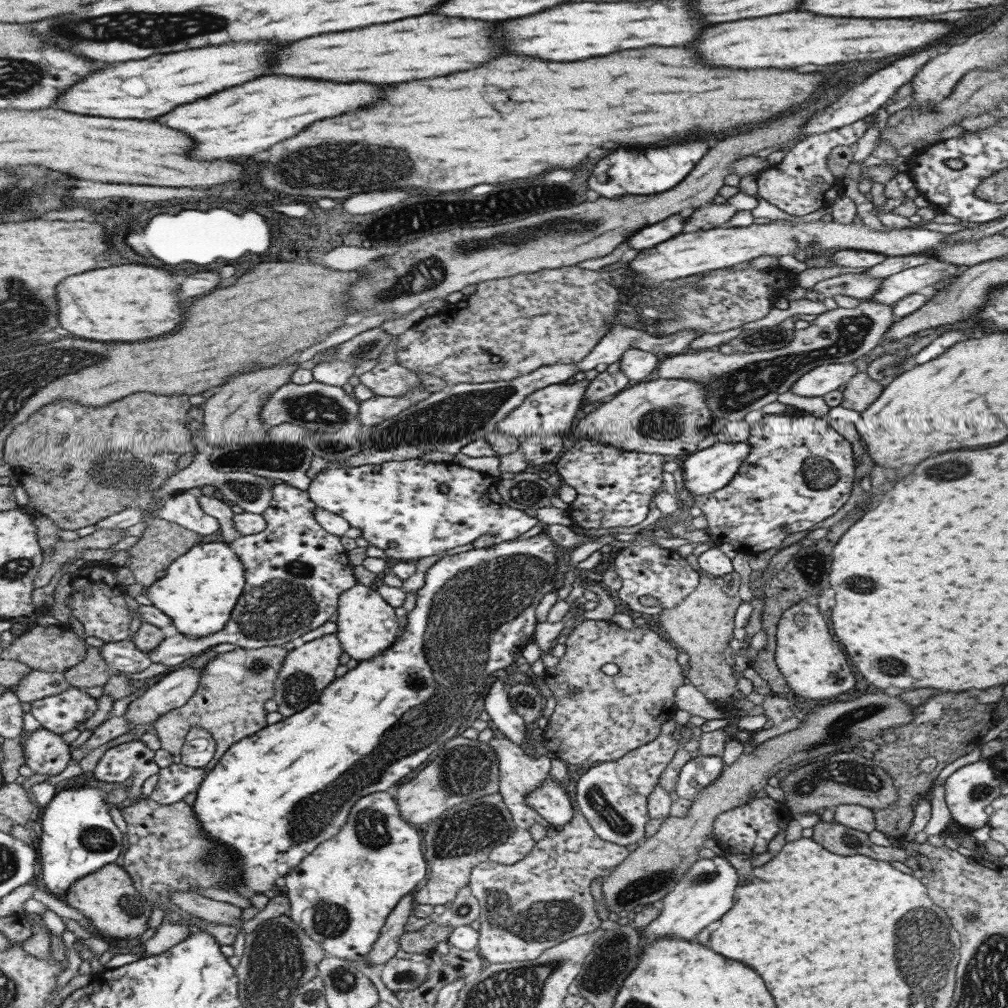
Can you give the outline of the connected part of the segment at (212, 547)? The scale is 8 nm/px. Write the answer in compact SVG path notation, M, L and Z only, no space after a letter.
M210 541L197 544L175 558L165 572L165 576L145 588L143 594L151 601L153 608L171 620L177 633L202 637L225 628L244 584L241 562L227 543Z

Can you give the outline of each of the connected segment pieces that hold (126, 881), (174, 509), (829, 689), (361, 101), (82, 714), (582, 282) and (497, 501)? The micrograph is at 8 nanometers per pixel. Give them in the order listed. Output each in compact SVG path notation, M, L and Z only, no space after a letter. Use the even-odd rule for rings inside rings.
M109 863L98 868L89 875L82 876L70 884L65 894L65 901L71 908L76 908L90 919L92 932L101 938L115 939L135 938L147 930L147 918L151 914L150 904L139 896L132 886L129 875L115 863Z
M186 490L171 494L151 515L203 536L215 532L218 528L218 520L205 514L199 508L195 496Z
M798 599L798 602L792 605L790 607L784 607L786 611L782 612L774 630L774 661L784 676L783 680L787 682L791 698L799 697L800 699L807 698L807 700L827 700L828 698L835 698L847 692L855 684L855 676L851 674L851 668L849 668L849 664L845 660L845 654L841 652L839 644L829 634L827 624L823 622L818 608L803 599Z
M261 76L247 84L199 98L191 104L181 104L155 118L155 122L189 134L195 142L191 152L195 160L229 160L239 154L251 156L263 152L273 144L295 136L315 120L371 106L377 98L379 86L373 84L331 84L321 80L299 80L293 76Z
M74 687L57 695L35 700L29 705L29 712L40 722L42 728L57 735L81 728L97 708L95 699Z
M577 265L564 266L552 269L542 269L532 273L517 273L513 276L498 278L476 284L475 291L456 303L443 305L434 315L425 316L412 327L396 336L395 359L397 364L410 371L425 372L431 378L444 380L447 384L479 384L483 382L497 382L513 380L522 374L529 374L541 366L551 364L579 363L587 357L591 349L599 342L599 339L608 331L610 324L614 322L616 308L619 307L619 294L614 286L601 279L597 271L577 267Z
M412 458L404 461L390 460L382 462L378 465L361 465L361 466L346 466L343 460L333 460L326 463L326 467L321 469L313 479L310 480L308 487L305 492L309 495L311 502L315 507L322 508L323 510L332 512L337 516L343 517L347 524L353 528L359 528L361 531L361 537L363 537L370 546L383 550L386 557L395 559L397 561L413 561L417 562L421 558L427 558L429 556L439 555L443 553L443 550L449 550L456 548L457 546L463 546L465 544L473 542L478 536L483 534L491 534L496 536L498 542L510 541L513 538L517 538L519 534L527 532L529 528L537 523L535 517L529 517L523 513L522 510L511 508L510 506L504 505L499 493L497 492L496 485L498 479L495 477L488 477L472 469L463 467L453 462L425 462L420 458ZM439 484L445 484L447 486L447 492L439 491ZM394 542L395 546L389 548L389 543Z

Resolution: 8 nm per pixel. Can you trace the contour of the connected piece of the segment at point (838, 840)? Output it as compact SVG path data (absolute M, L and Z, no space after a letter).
M819 820L812 827L811 840L821 844L825 850L851 856L851 854L863 854L873 860L903 861L912 852L898 847L882 847L875 845L867 839L867 833L852 830L834 822L822 822Z

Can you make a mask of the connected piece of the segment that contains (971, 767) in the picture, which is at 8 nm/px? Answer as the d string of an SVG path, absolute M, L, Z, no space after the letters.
M990 759L977 760L971 764L965 764L953 771L945 778L943 784L944 802L949 810L952 824L964 829L979 829L987 825L988 816L983 812L983 808L997 798L999 794L999 783L1001 778L996 776Z

